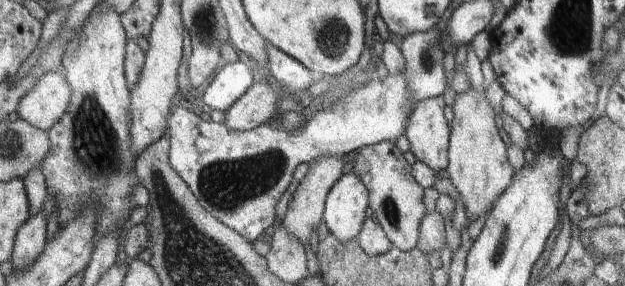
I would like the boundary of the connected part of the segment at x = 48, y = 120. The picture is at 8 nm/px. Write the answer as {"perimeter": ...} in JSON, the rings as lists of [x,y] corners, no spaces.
{"perimeter":[[[64,71],[41,76],[36,87],[20,99],[17,118],[47,132],[65,114],[72,91],[64,79]]]}

